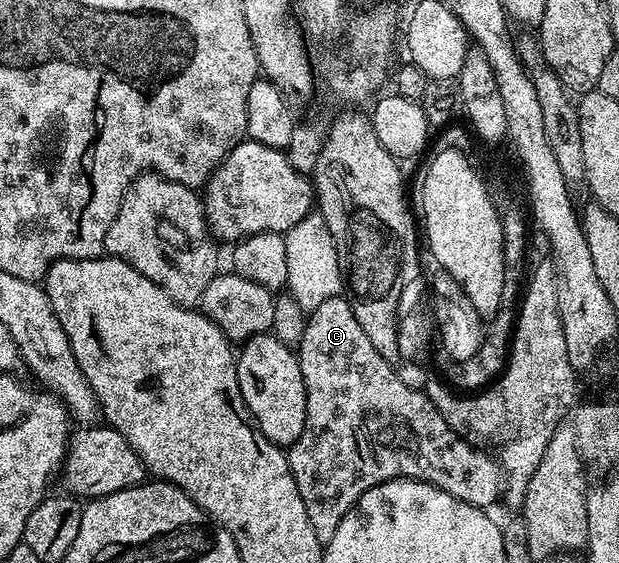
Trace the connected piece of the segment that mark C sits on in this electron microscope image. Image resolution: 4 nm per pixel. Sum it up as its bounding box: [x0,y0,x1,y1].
[286,296,506,545]

